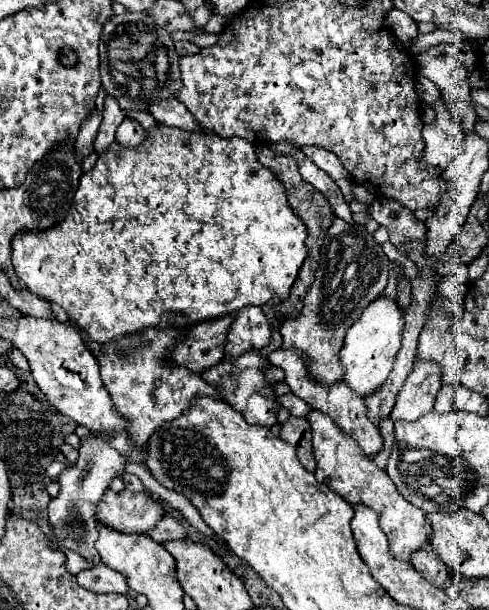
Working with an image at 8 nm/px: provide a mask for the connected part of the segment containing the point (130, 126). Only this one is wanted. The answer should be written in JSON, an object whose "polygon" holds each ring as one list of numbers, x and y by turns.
{"polygon":[[124,119,116,131,116,141,124,147,136,147,146,139,146,129,134,119]]}

